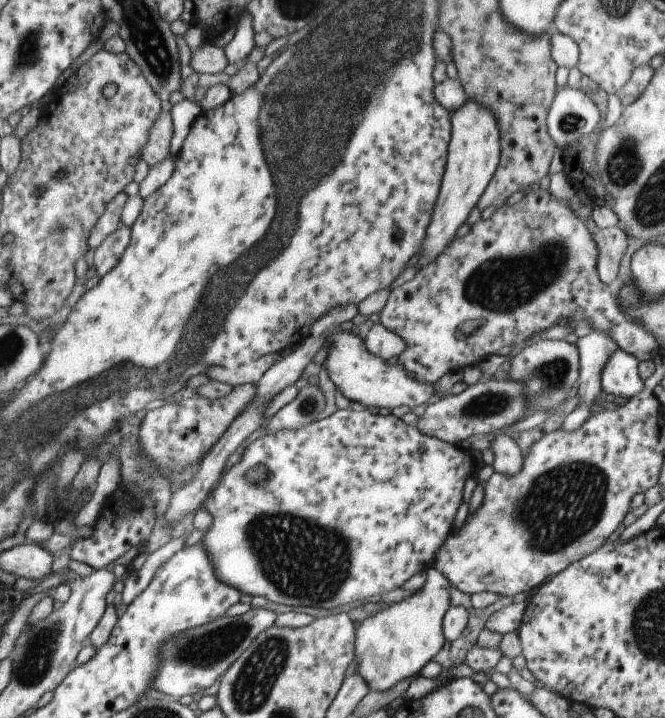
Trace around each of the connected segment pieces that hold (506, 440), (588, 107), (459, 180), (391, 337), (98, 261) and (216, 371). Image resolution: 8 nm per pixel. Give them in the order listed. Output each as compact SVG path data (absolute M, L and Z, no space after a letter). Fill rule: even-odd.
M500 432L491 442L490 450L494 454L493 467L495 472L514 476L521 471L524 453L512 435Z
M559 87L547 114L550 136L560 149L596 128L600 112L592 99L580 89Z
M468 97L468 100L451 114L451 139L447 146L445 173L443 174L439 197L433 208L433 215L427 229L427 235L420 250L423 251L423 255L416 265L419 270L430 261L437 259L437 256L446 246L457 238L456 231L466 222L470 211L476 206L490 179L498 170L500 153L499 126L497 125L495 114L487 106Z
M382 323L374 324L366 334L365 345L370 354L390 362L407 348L407 342L393 331L389 331Z
M122 225L111 232L100 246L96 247L92 264L100 278L116 266L122 253L129 247L130 241L131 228Z
M283 354L261 356L258 360L240 365L234 369L224 367L210 367L206 375L212 381L220 381L231 385L254 385L264 376L264 373L279 360Z

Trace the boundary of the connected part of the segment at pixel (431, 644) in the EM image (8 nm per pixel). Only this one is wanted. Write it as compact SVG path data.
M430 566L425 583L413 595L389 604L360 624L355 634L356 673L366 679L369 689L385 691L401 680L420 676L420 670L447 643L443 618L450 608L451 587L446 576Z

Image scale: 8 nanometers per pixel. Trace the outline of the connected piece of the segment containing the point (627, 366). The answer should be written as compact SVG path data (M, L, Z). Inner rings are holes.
M618 347L607 358L601 374L601 390L603 394L633 397L645 389L645 381L639 375L640 361L629 352Z

